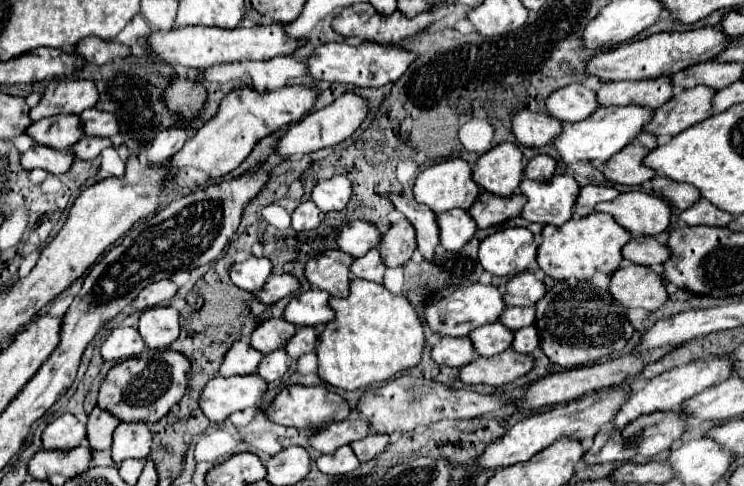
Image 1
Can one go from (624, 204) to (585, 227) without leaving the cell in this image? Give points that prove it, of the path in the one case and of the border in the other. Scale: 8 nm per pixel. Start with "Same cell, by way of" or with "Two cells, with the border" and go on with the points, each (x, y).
Two cells, with the border (595, 211), (611, 214), (620, 226), (631, 232), (631, 237)

